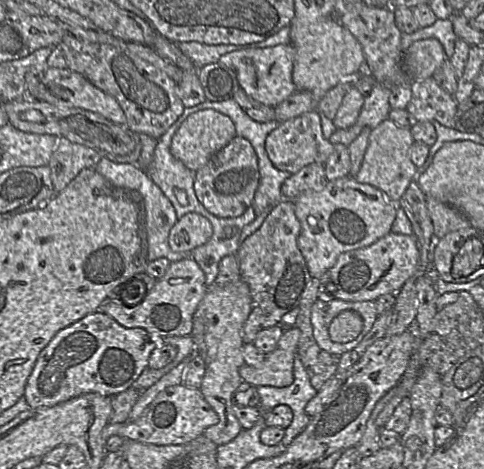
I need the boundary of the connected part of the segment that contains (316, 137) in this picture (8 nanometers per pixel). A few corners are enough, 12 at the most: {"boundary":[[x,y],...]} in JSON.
{"boundary":[[313,110],[265,140],[273,165],[294,174],[325,164],[335,144]]}

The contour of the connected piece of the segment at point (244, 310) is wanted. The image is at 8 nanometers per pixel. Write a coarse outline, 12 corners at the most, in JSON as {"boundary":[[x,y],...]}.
{"boundary":[[240,278],[207,287],[193,316],[206,328],[199,389],[219,417],[218,446],[242,430],[242,328],[253,306]]}

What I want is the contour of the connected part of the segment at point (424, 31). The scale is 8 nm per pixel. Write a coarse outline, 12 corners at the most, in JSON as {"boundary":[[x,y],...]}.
{"boundary":[[437,19],[430,26],[402,33],[405,52],[413,42],[436,38],[447,59],[458,39],[451,19]]}

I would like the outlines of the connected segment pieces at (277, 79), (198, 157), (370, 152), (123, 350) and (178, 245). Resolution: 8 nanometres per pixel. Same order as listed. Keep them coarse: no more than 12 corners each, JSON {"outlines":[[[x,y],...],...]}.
{"outlines":[[[291,44],[224,54],[240,88],[275,107],[297,90]],[[214,109],[190,114],[170,151],[196,171],[237,136]],[[410,127],[370,133],[354,179],[398,202],[418,171]],[[93,312],[40,352],[23,398],[112,397],[163,337]],[[188,213],[171,228],[174,252],[191,252],[213,235],[207,218]]]}

